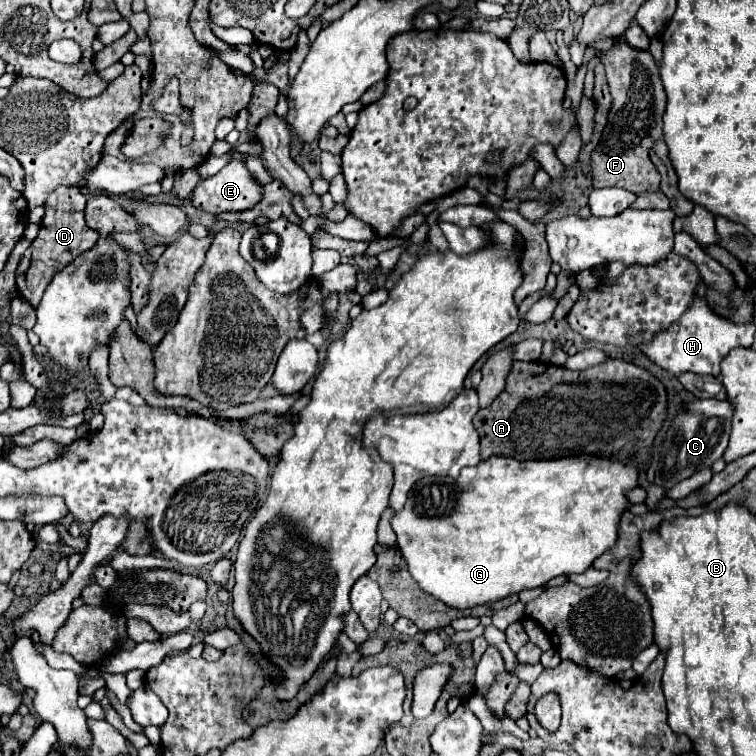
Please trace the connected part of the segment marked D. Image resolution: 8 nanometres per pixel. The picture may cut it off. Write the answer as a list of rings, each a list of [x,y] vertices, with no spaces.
[[[62,186],[54,190],[44,202],[46,214],[40,222],[38,238],[24,252],[16,268],[16,288],[22,294],[22,298],[28,300],[34,308],[38,306],[44,294],[44,288],[52,282],[54,274],[58,270],[64,270],[68,264],[72,264],[80,254],[90,250],[94,242],[98,240],[98,234],[94,234],[94,230],[86,226],[84,206],[86,206],[86,196],[76,186]]]

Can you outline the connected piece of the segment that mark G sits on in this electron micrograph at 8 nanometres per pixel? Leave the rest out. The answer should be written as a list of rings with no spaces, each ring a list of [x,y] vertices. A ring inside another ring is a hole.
[[[492,456],[484,462],[480,462],[478,466],[472,466],[472,468],[466,468],[460,472],[458,478],[438,478],[438,494],[432,496],[430,490],[432,490],[432,484],[430,480],[420,480],[416,484],[416,490],[410,490],[408,492],[408,500],[404,504],[404,508],[400,512],[394,512],[390,524],[398,536],[398,550],[402,552],[402,558],[406,560],[408,564],[408,572],[412,574],[412,578],[418,582],[418,586],[426,592],[426,594],[432,594],[434,598],[438,598],[440,602],[444,602],[446,606],[450,608],[472,608],[472,606],[478,606],[478,604],[486,604],[486,602],[494,602],[494,600],[500,600],[500,598],[506,598],[508,594],[518,594],[526,588],[538,588],[542,584],[546,584],[548,580],[552,580],[554,576],[560,576],[560,574],[580,574],[584,572],[586,568],[592,566],[594,558],[598,558],[598,554],[602,554],[606,548],[610,548],[614,544],[614,522],[618,522],[618,510],[624,510],[628,508],[628,500],[624,496],[624,490],[630,490],[636,486],[636,480],[638,480],[638,470],[636,466],[632,466],[632,462],[622,462],[620,458],[614,458],[614,460],[604,460],[604,458],[558,458],[558,460],[528,460],[528,462],[520,462],[520,460],[514,460],[514,458],[498,458],[498,456]],[[418,500],[424,500],[424,502],[434,502],[434,504],[428,504],[428,510],[416,510],[416,504]]]

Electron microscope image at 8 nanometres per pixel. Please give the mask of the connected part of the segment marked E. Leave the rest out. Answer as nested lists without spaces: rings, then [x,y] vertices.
[[[232,158],[218,174],[202,180],[192,192],[192,204],[210,214],[244,212],[260,198],[262,186],[250,178],[240,158]]]

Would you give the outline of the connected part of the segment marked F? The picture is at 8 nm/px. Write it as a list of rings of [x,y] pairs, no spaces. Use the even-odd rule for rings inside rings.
[[[616,40],[616,44],[608,52],[598,52],[596,56],[606,68],[612,108],[602,138],[590,156],[592,184],[594,188],[616,186],[634,194],[654,192],[660,188],[660,182],[658,172],[648,158],[648,152],[654,140],[662,138],[662,114],[666,110],[666,94],[658,66],[654,64],[650,52],[634,50],[624,40]]]

